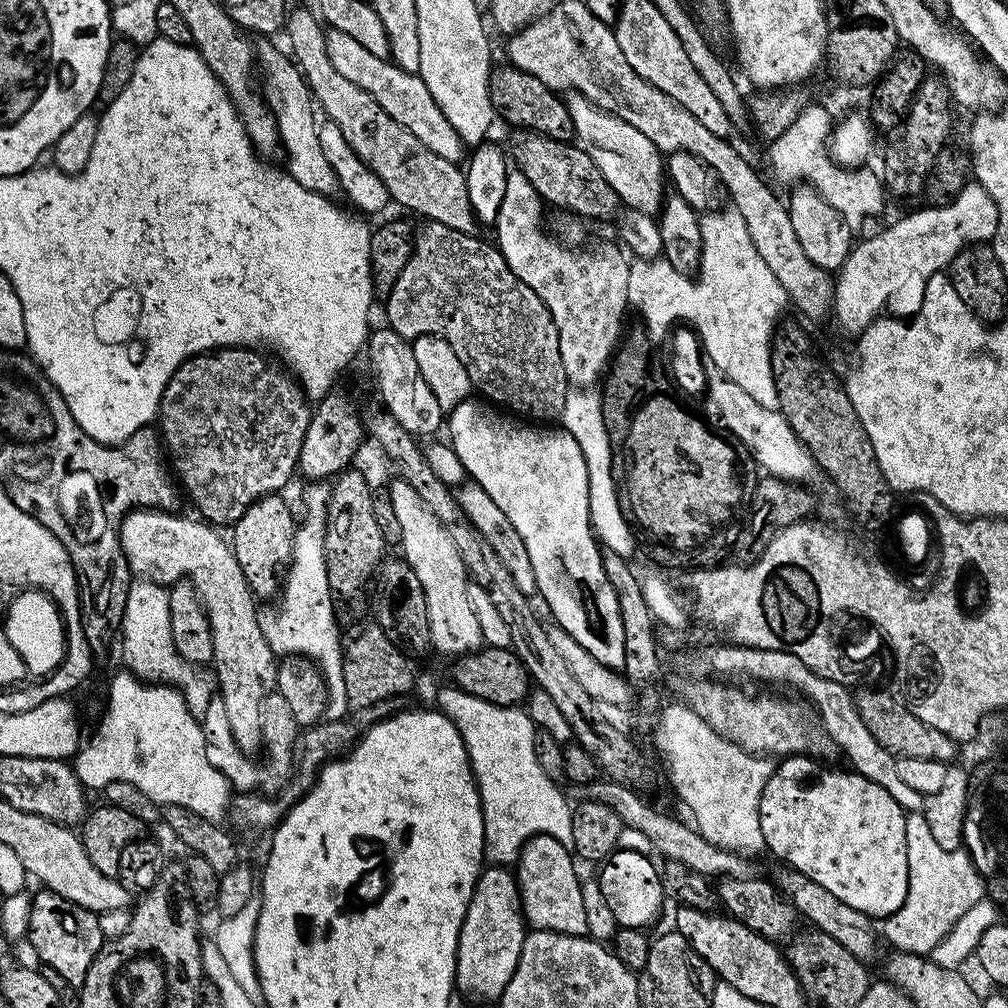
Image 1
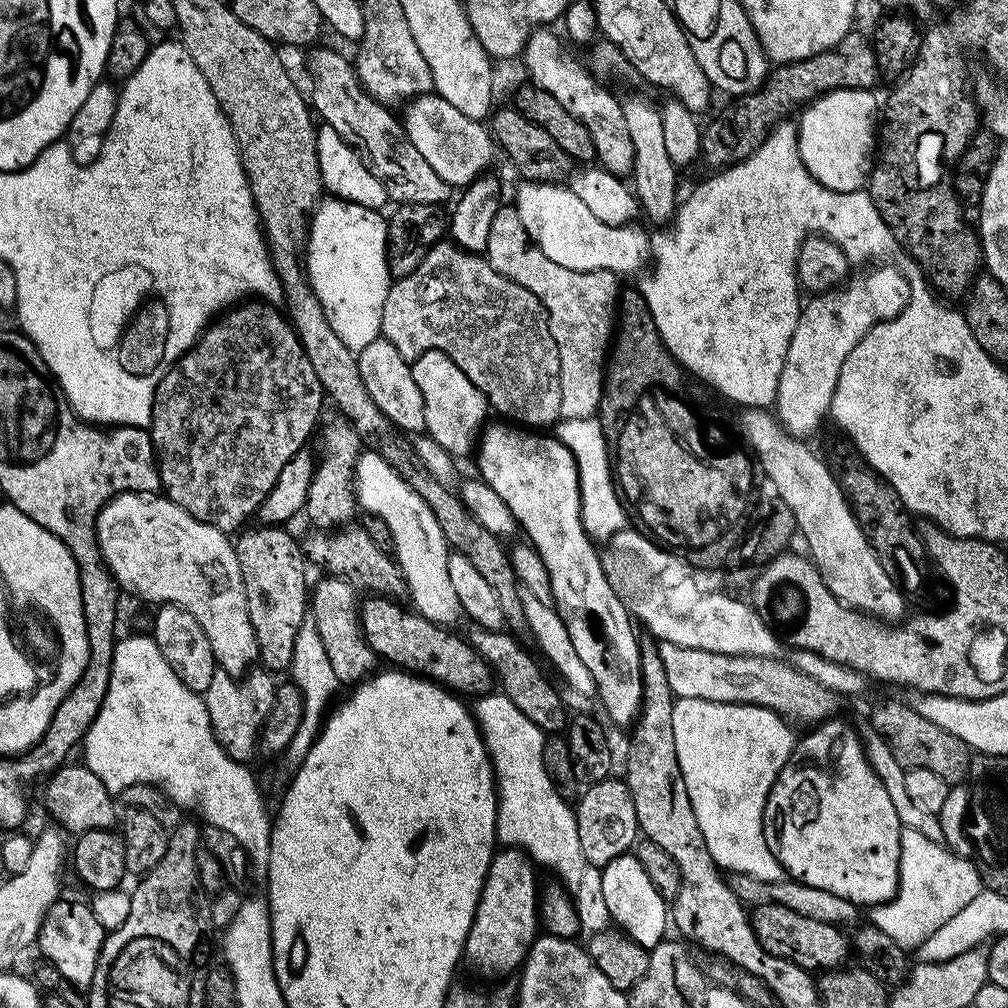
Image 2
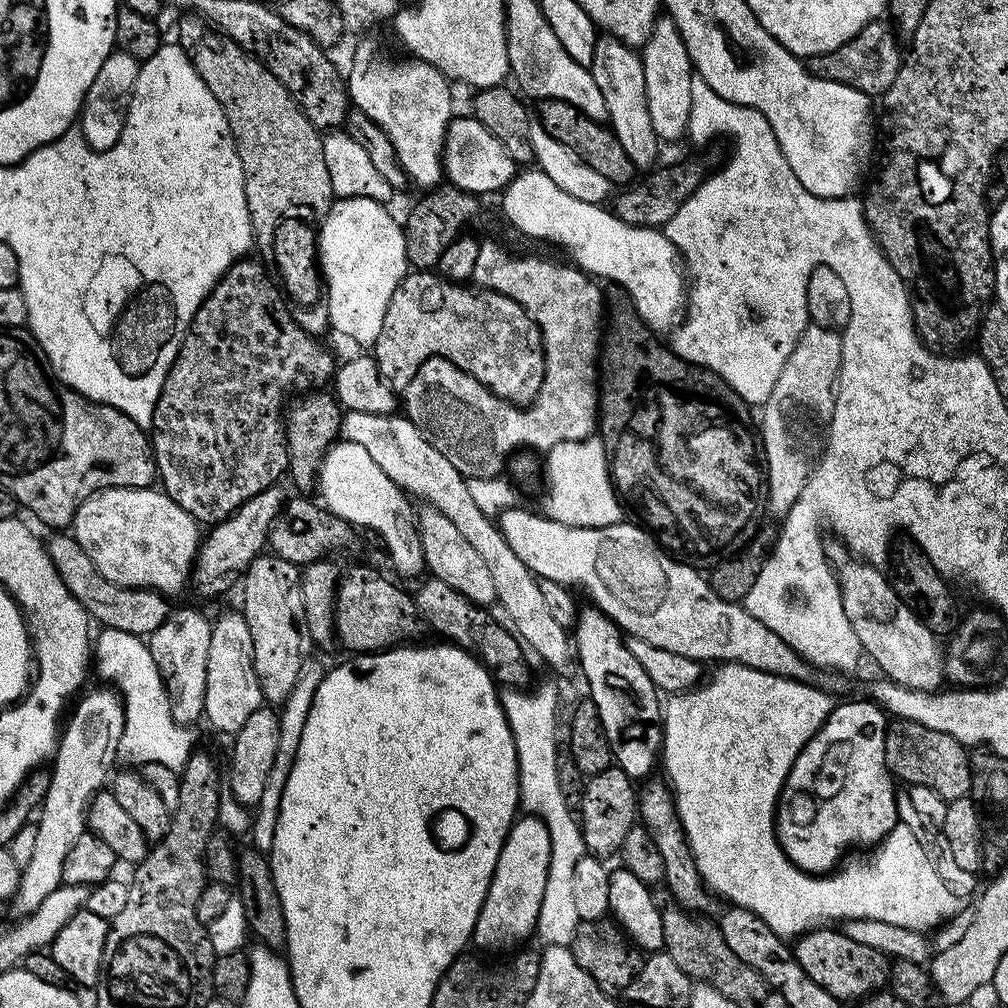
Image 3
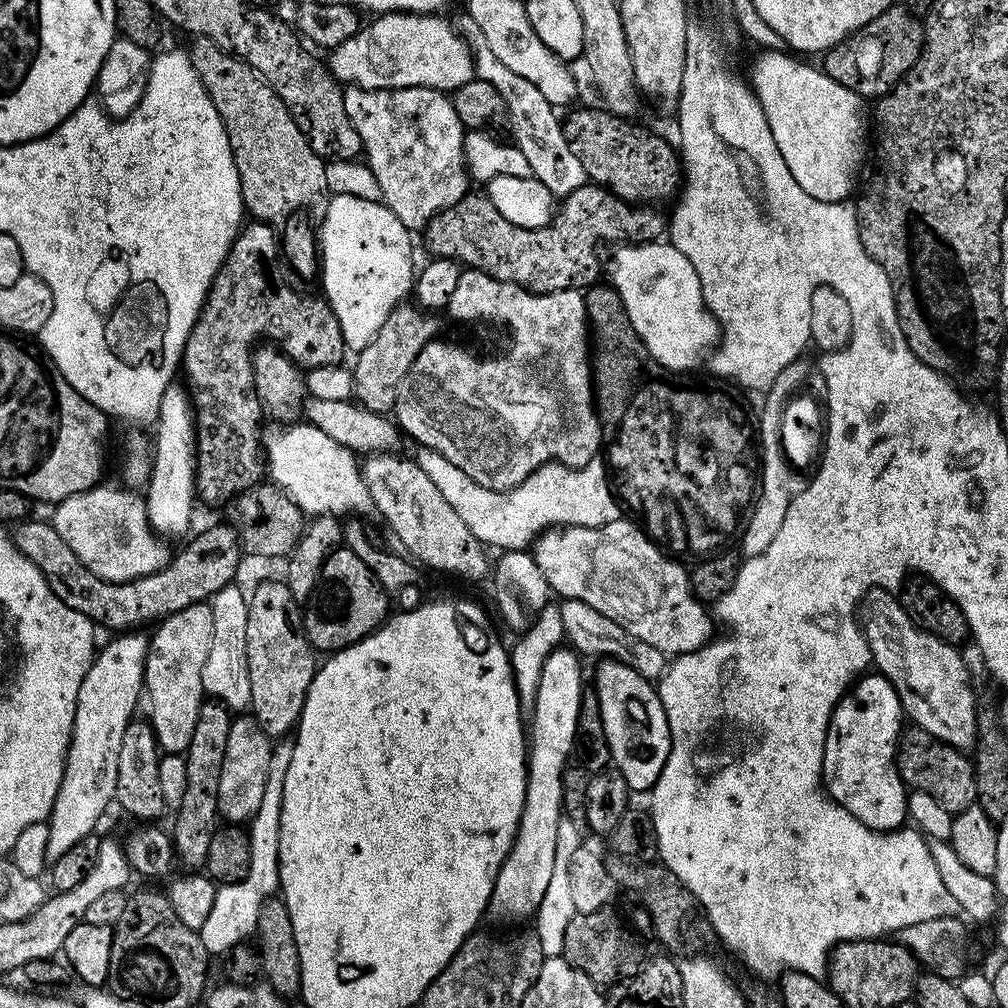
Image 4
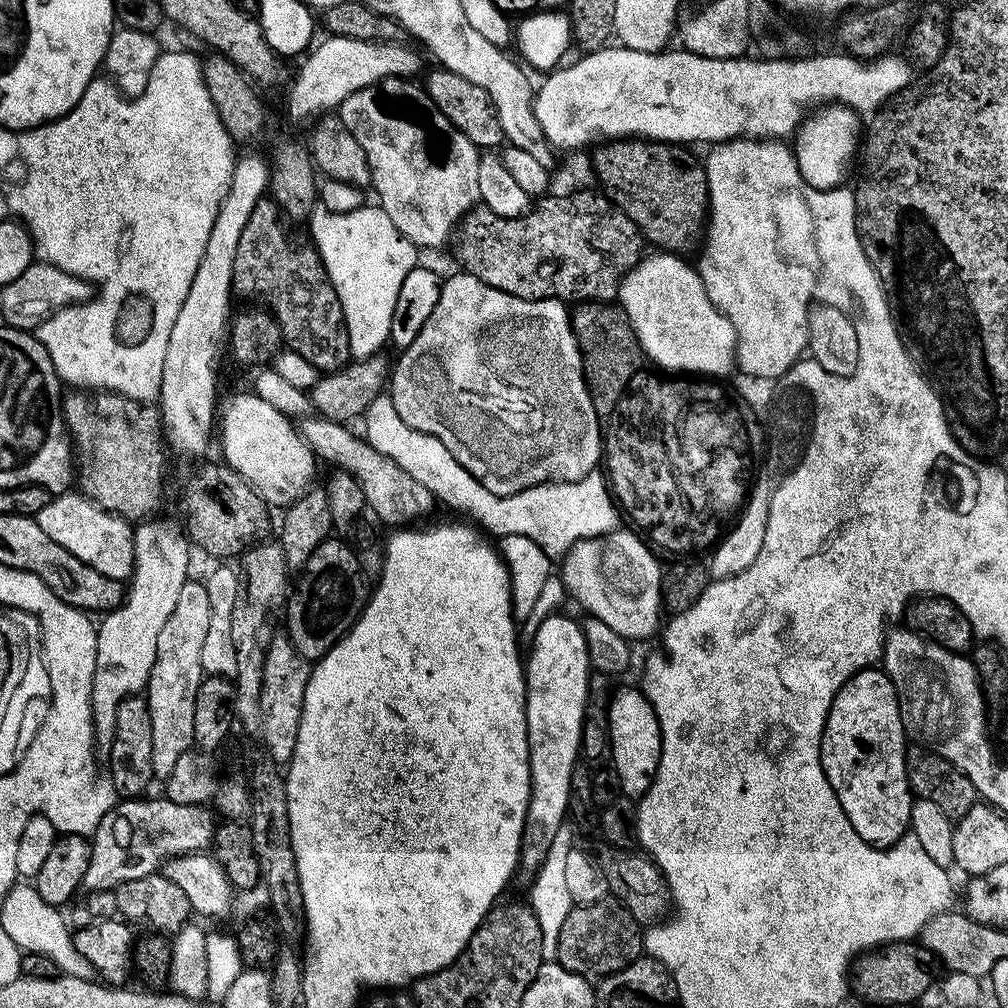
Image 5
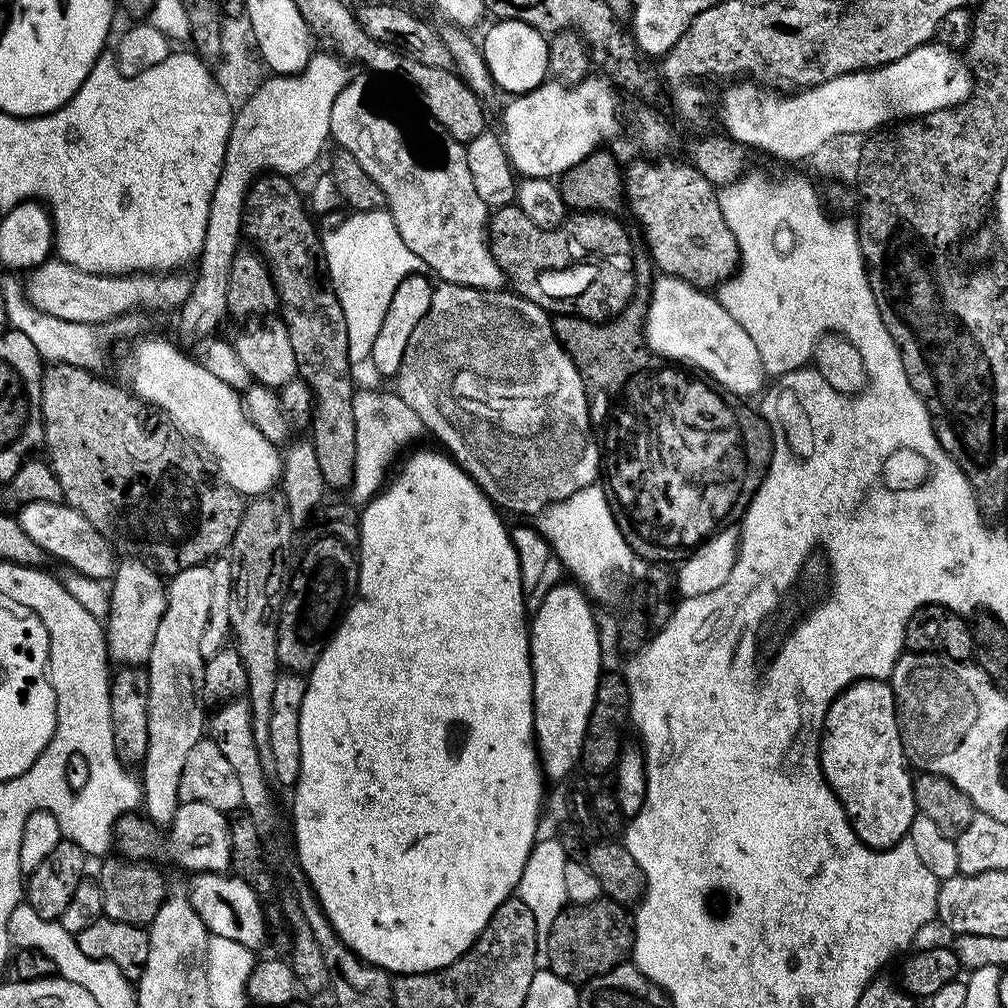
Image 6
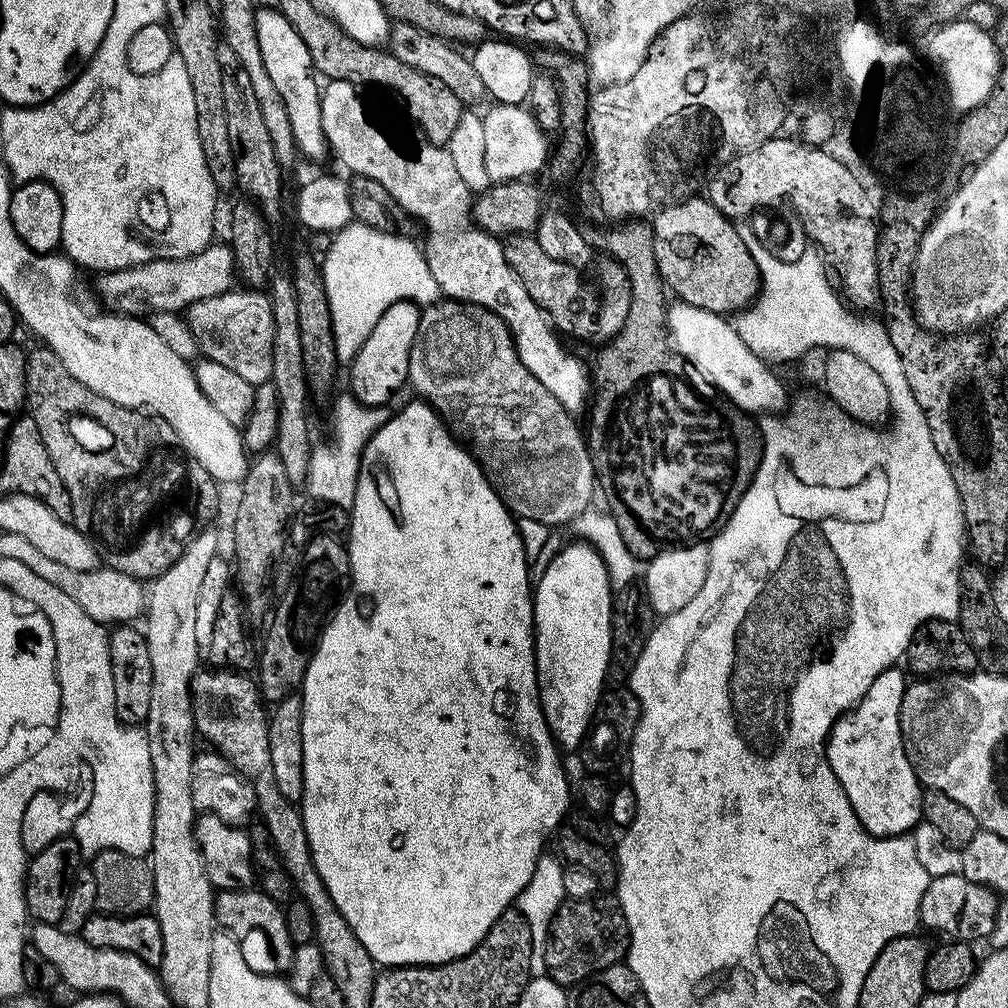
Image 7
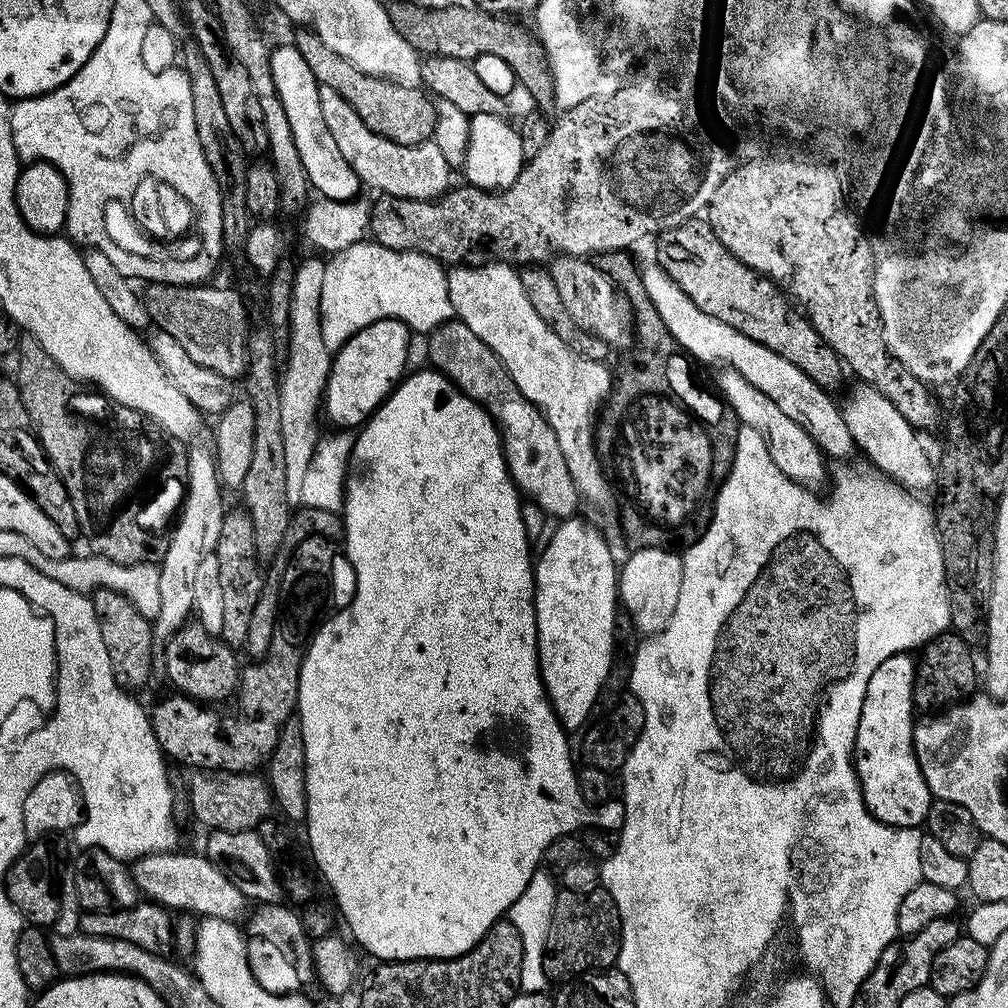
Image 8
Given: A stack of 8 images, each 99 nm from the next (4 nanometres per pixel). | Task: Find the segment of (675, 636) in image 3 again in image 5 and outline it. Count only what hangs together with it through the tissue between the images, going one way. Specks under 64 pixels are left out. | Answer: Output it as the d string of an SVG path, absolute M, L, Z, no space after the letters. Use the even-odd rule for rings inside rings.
M615 530L604 536L580 540L573 545L562 560L562 565L564 565L562 579L567 595L571 599L573 596L588 611L589 617L606 622L606 626L610 626L610 630L614 630L625 640L637 642L636 640L644 640L647 636L654 635L653 637L655 637L662 628L660 612L662 613L664 594L662 591L662 568L660 572L659 562L661 563L657 553L649 550L635 532Z

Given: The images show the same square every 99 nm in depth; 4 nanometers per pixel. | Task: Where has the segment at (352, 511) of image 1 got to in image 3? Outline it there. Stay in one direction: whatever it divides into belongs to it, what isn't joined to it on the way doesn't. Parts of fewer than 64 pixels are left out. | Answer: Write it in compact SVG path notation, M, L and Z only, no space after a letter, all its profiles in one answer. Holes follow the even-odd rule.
M312 390L295 397L292 405L286 408L286 443L288 446L288 474L295 486L308 494L315 489L319 466L327 449L336 443L340 436L342 409L333 393L328 390Z

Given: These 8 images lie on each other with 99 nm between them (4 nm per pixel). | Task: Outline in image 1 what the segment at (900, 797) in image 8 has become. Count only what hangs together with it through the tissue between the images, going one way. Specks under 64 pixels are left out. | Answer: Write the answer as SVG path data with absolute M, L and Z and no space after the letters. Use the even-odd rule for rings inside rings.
M789 756L781 759L775 765L773 774L760 795L760 825L765 849L769 853L772 851L778 859L784 860L780 862L787 867L806 874L806 878L814 878L814 882L818 882L818 886L826 886L826 890L830 890L830 894L834 894L834 898L842 898L842 902L846 902L846 906L854 906L854 910L862 910L873 918L892 916L902 906L902 902L906 902L908 893L908 847L906 846L908 817L904 808L898 806L898 802L894 798L890 798L890 794L886 790L882 790L882 786L878 786L878 782L870 782L870 778L860 775L859 772L855 770L835 772L834 769L823 768L820 764L823 763L811 756Z

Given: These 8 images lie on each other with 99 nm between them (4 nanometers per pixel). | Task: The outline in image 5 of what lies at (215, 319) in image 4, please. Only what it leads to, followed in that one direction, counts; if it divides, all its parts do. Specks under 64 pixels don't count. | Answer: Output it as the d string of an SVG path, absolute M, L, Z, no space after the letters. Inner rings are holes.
M261 198L250 210L250 219L242 229L238 242L238 250L234 254L234 278L232 291L237 297L257 296L259 303L278 322L283 343L289 349L302 354L316 368L317 373L331 374L339 372L349 363L352 351L350 338L346 330L346 322L342 314L342 302L338 302L338 294L330 282L328 272L319 252L311 243L303 244L300 240L288 240L288 232L284 229L280 205L271 198Z

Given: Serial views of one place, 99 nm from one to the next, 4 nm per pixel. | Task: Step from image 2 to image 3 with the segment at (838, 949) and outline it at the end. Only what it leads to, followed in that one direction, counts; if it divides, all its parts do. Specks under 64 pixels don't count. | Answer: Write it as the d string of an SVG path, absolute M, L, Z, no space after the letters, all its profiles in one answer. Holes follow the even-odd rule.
M821 926L795 937L794 955L796 961L830 994L835 1000L859 1002L865 996L883 989L890 980L890 960L878 950L870 950L870 946L862 946L850 938L836 926Z

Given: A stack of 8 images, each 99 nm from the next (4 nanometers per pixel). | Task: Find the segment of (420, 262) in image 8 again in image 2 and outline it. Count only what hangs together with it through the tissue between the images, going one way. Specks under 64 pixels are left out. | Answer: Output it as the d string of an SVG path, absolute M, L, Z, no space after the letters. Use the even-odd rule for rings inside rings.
M324 198L316 206L316 211L310 217L310 227L308 230L308 243L306 245L306 271L308 273L308 283L312 286L312 292L320 297L322 310L327 313L330 326L338 338L346 342L346 346L353 352L360 353L370 342L374 342L380 336L380 323L382 322L382 310L386 302L386 294L390 285L393 283L393 276L388 273L388 221L379 211L367 208L366 206L356 205L346 200L337 198Z

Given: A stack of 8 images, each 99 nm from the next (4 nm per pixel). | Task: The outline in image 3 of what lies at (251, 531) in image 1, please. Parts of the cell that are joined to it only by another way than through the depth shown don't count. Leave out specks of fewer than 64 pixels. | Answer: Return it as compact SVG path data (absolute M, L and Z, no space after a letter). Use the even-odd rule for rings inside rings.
M261 554L250 562L244 572L244 605L242 611L246 626L250 626L250 642L254 642L254 674L258 674L258 686L265 701L272 706L283 705L294 682L309 663L314 645L307 630L306 613L303 610L301 569L275 554Z

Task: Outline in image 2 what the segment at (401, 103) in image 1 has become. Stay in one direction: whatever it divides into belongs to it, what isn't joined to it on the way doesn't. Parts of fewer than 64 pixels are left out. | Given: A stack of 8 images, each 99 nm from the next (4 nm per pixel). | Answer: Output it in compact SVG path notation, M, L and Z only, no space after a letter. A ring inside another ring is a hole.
M435 94L415 97L405 108L408 109L402 113L404 132L442 182L463 190L487 169L484 167L492 160L494 141L491 131L481 121L466 118L462 110L450 106L446 98Z

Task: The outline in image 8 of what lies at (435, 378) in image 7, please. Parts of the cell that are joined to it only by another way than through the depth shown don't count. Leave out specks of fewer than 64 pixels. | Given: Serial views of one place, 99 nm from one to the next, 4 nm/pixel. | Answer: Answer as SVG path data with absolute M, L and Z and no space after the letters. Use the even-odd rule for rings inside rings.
M455 318L433 328L427 333L426 340L428 360L432 363L429 365L452 381L473 402L484 407L496 421L512 483L545 514L557 518L571 517L582 497L576 491L574 478L570 478L570 470L566 470L566 460L562 458L562 450L558 450L554 430L550 430L544 415L521 394L494 350L490 350L490 346L486 346L470 326Z

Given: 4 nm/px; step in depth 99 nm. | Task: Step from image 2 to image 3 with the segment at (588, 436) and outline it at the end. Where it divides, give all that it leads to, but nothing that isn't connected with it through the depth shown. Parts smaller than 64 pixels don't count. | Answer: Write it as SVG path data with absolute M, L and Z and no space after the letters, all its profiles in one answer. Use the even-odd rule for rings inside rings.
M600 437L558 442L547 449L545 456L550 488L541 508L543 515L570 528L605 528L623 521L624 508L611 481L607 449Z

